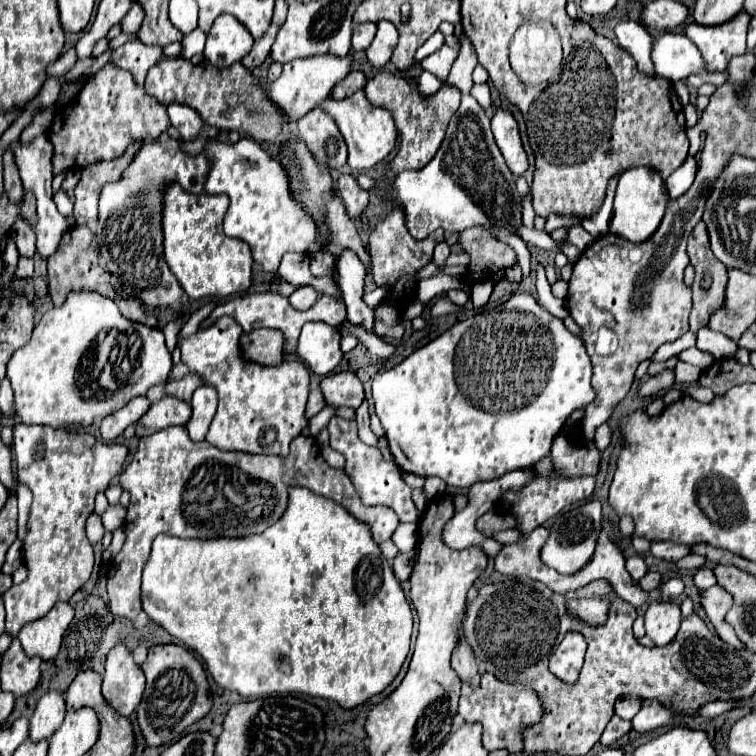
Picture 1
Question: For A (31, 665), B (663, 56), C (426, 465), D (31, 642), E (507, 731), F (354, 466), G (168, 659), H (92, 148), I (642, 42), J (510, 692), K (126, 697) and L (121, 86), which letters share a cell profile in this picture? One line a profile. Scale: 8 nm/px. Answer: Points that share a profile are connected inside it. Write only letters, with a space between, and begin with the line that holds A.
A
B
C
D
E J
F
G
H L
I
K

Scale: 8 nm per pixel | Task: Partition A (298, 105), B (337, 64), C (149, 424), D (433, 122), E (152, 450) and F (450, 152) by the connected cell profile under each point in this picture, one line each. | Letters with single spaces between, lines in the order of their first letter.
A B
C
D
E
F

